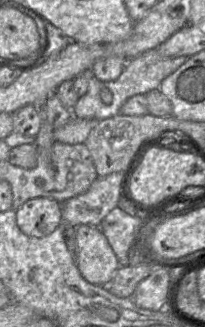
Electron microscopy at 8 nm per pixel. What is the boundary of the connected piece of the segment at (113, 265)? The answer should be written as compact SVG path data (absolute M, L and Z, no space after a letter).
M76 227L77 267L91 284L108 286L119 269L119 261L100 227Z

